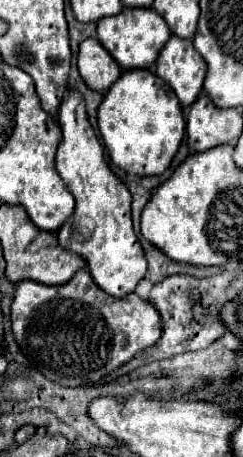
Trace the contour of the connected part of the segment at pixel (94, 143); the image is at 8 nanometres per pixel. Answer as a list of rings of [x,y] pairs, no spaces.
[[[69,90],[69,94],[59,104],[57,120],[61,126],[61,144],[57,148],[57,172],[75,196],[73,214],[57,230],[59,242],[65,250],[79,254],[87,262],[93,280],[107,294],[121,298],[133,292],[147,272],[143,248],[133,232],[131,194],[105,162],[101,142],[97,140],[95,130],[89,122],[81,92]]]

